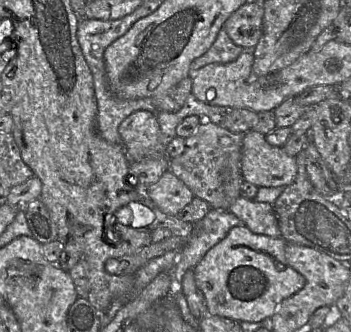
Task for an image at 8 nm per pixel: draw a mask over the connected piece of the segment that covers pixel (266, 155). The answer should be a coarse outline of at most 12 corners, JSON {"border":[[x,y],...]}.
{"border":[[244,133],[241,171],[257,187],[285,187],[296,159],[265,135]]}

